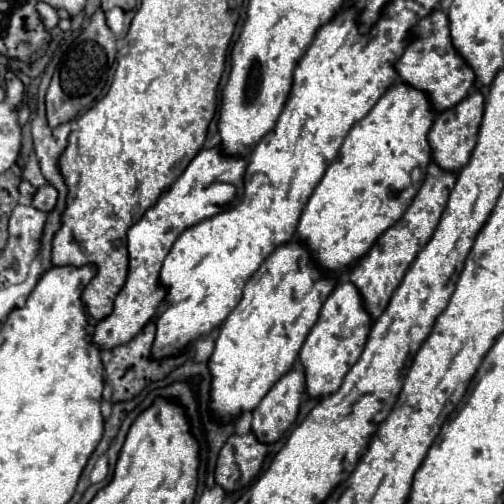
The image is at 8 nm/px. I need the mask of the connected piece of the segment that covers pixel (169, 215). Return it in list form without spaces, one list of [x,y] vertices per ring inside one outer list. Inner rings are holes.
[[[211,148],[211,150],[201,150],[191,164],[187,166],[187,170],[175,180],[175,184],[165,190],[159,198],[159,202],[149,208],[145,212],[145,216],[129,228],[127,232],[127,250],[129,250],[129,274],[127,280],[123,284],[123,288],[119,290],[115,304],[113,304],[113,312],[99,320],[95,324],[93,330],[93,344],[97,344],[101,350],[113,350],[115,346],[121,346],[123,342],[129,342],[135,334],[139,334],[139,330],[155,316],[157,308],[161,306],[163,298],[165,298],[165,290],[159,286],[159,272],[161,272],[161,264],[165,260],[165,256],[169,254],[175,238],[185,230],[191,228],[193,224],[215,216],[217,212],[221,212],[223,207],[201,202],[201,196],[197,196],[199,192],[203,192],[209,184],[215,182],[227,182],[233,184],[237,189],[235,202],[243,194],[243,174],[245,174],[245,166],[247,162],[243,158],[231,158],[231,156],[223,156],[219,154],[219,148]]]

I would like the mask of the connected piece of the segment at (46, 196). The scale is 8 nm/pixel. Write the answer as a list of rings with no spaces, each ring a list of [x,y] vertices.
[[[45,184],[45,186],[39,186],[39,188],[37,188],[37,192],[33,194],[33,202],[31,202],[31,204],[33,204],[33,208],[37,208],[37,210],[49,212],[49,210],[53,210],[55,202],[57,202],[57,190],[55,190],[53,186]]]

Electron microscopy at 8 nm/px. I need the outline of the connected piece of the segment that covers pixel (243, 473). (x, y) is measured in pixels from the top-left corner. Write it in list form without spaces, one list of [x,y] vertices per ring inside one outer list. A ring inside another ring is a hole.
[[[253,434],[229,436],[217,458],[215,482],[225,492],[237,492],[241,488],[247,488],[257,478],[265,454],[267,446],[257,442]]]

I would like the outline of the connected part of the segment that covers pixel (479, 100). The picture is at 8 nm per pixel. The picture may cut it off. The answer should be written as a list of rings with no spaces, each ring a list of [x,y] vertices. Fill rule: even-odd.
[[[471,92],[457,106],[453,106],[451,110],[443,110],[433,120],[433,126],[427,134],[427,140],[429,140],[431,156],[433,156],[437,166],[441,166],[443,170],[449,170],[449,172],[459,172],[469,162],[469,156],[471,156],[471,152],[475,148],[475,142],[477,142],[479,124],[481,124],[481,118],[483,118],[483,106],[485,106],[483,94],[481,92]]]

